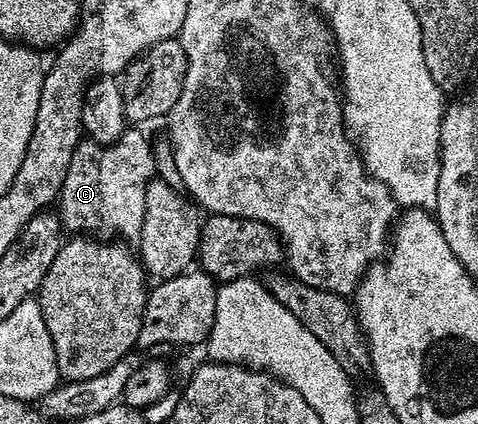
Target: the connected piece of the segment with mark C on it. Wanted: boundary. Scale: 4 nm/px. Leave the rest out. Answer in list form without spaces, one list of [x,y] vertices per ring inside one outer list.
[[[137,126],[126,127],[125,133],[113,144],[97,144],[85,138],[77,145],[59,197],[61,226],[66,233],[86,232],[97,238],[140,241],[143,210],[147,210],[147,186],[157,171],[153,144],[140,130]]]

